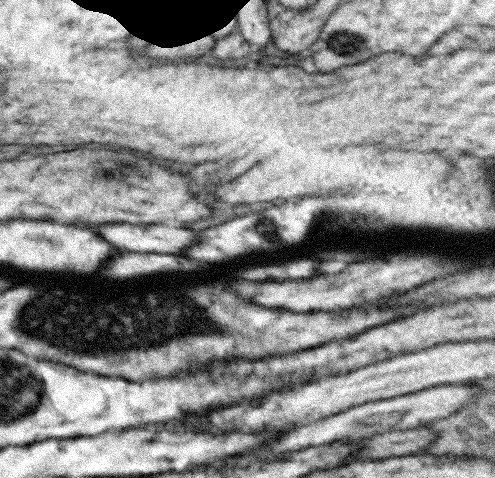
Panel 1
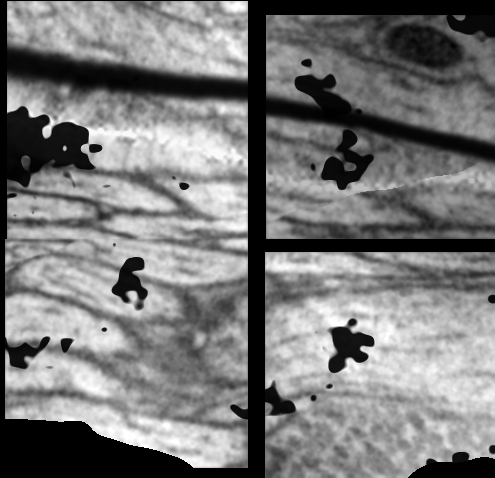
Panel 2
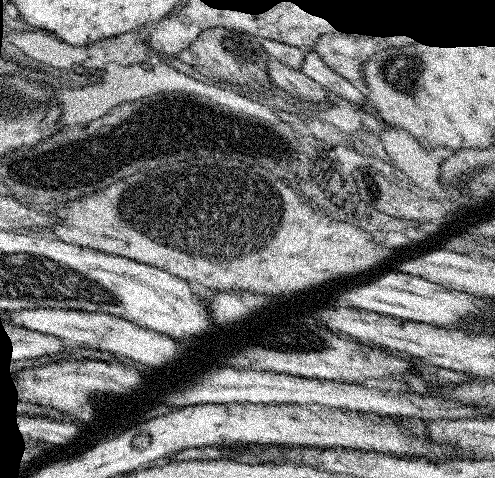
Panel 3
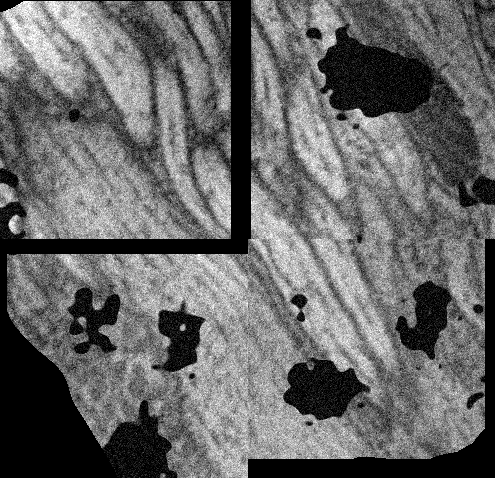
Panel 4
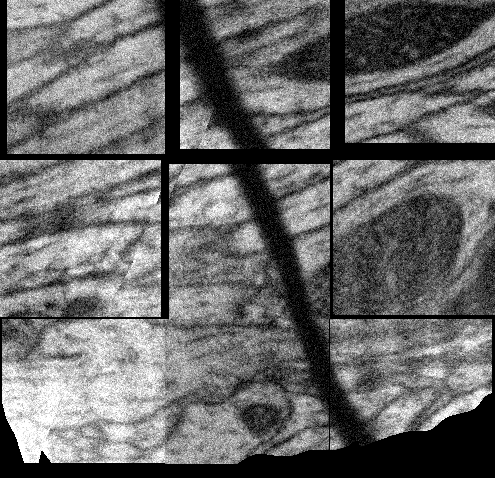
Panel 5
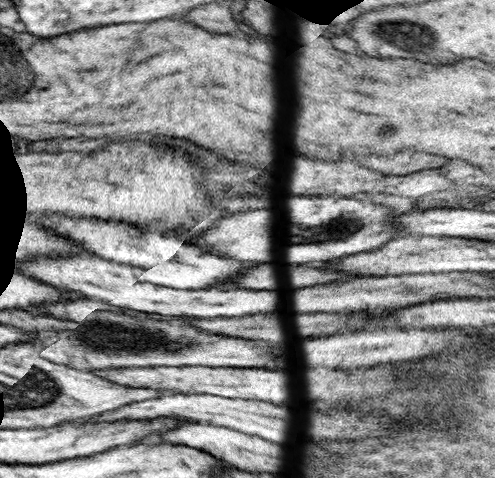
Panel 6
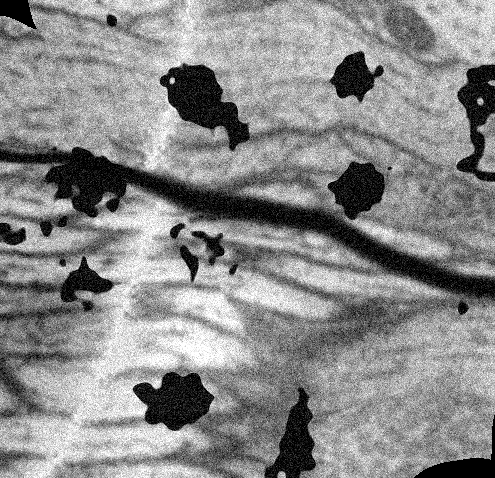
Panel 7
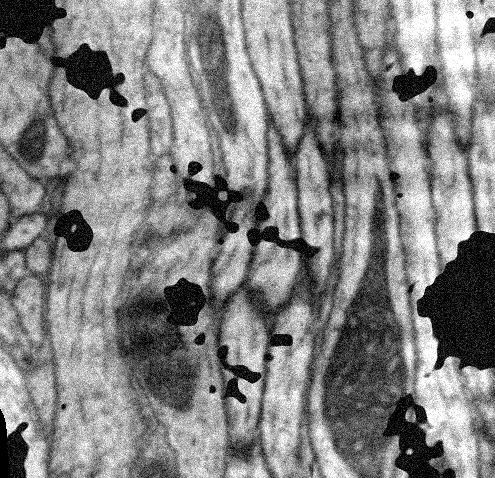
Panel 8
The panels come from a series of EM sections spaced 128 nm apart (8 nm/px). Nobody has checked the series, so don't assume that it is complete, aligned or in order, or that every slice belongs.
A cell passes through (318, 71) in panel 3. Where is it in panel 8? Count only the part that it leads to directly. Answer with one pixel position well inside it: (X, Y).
(28, 227)

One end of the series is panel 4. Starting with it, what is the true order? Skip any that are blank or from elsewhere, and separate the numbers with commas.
4, 2, 7, 6, 1, 8, 5, 3

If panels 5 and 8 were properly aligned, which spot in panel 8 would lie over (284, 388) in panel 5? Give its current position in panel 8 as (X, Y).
(57, 189)

